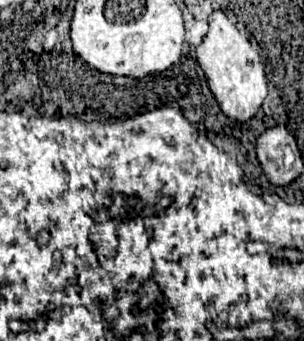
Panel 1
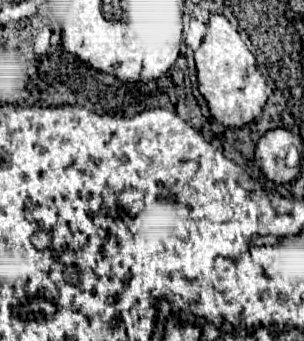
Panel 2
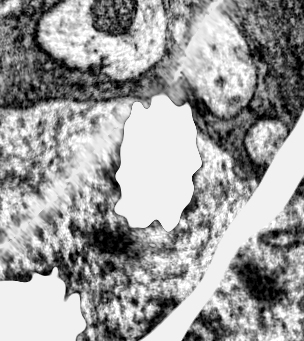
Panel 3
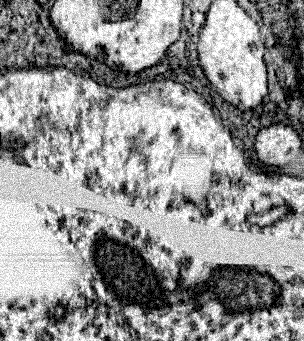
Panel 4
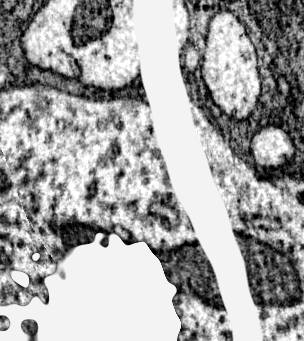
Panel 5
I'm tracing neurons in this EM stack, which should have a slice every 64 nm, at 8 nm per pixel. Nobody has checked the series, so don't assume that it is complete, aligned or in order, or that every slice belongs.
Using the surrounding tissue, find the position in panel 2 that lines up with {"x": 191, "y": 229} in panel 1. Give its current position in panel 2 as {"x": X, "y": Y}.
{"x": 190, "y": 229}

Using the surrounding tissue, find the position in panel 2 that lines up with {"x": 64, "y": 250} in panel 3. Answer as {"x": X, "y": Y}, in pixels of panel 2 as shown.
{"x": 75, "y": 263}

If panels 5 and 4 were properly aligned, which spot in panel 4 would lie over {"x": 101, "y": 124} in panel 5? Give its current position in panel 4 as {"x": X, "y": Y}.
{"x": 124, "y": 107}

